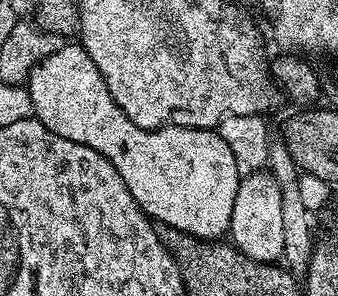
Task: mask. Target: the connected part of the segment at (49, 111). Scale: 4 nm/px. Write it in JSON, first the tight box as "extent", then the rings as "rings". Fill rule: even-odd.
{"extent":[27,43,242,241],"rings":[[[67,43],[59,51],[47,55],[29,72],[27,88],[33,104],[33,116],[51,131],[83,143],[121,170],[123,183],[129,185],[135,203],[154,222],[170,225],[173,229],[187,231],[202,241],[216,241],[229,231],[231,215],[235,207],[235,195],[241,186],[242,173],[237,169],[231,147],[213,129],[188,129],[182,125],[165,125],[161,129],[140,129],[111,99],[107,83],[99,71],[91,68],[87,51],[80,44]]]}

